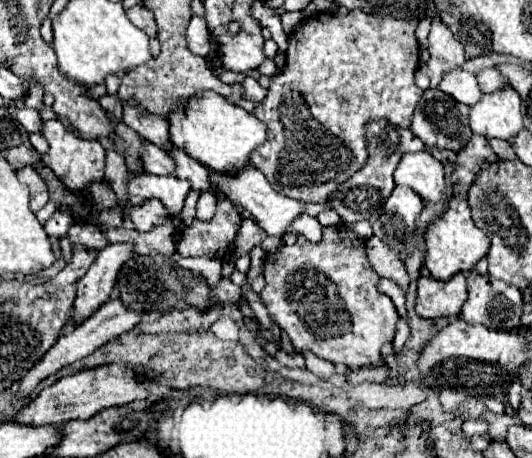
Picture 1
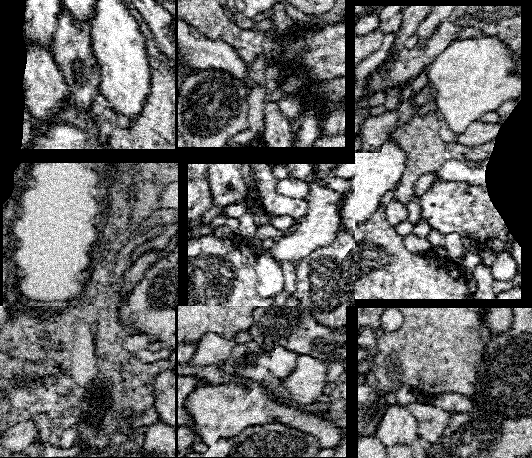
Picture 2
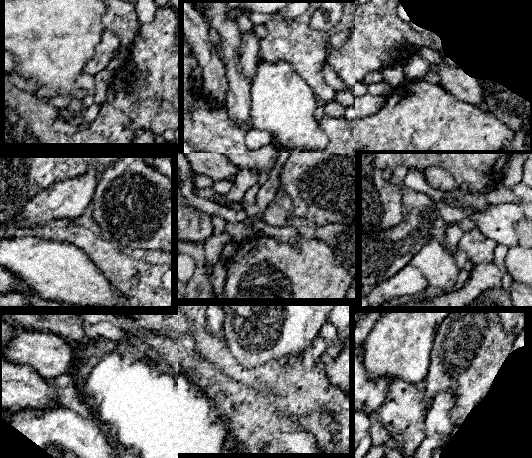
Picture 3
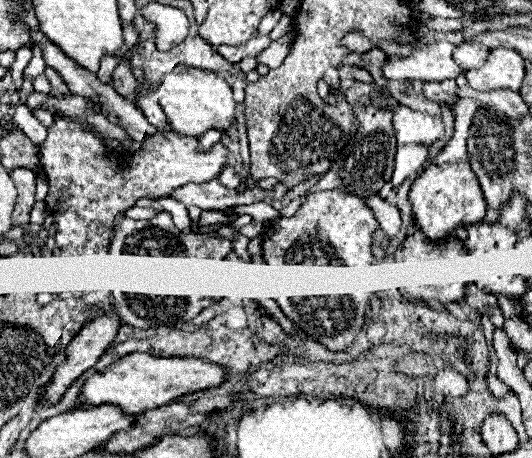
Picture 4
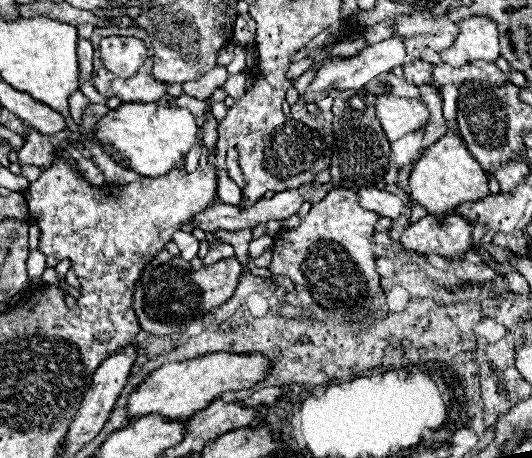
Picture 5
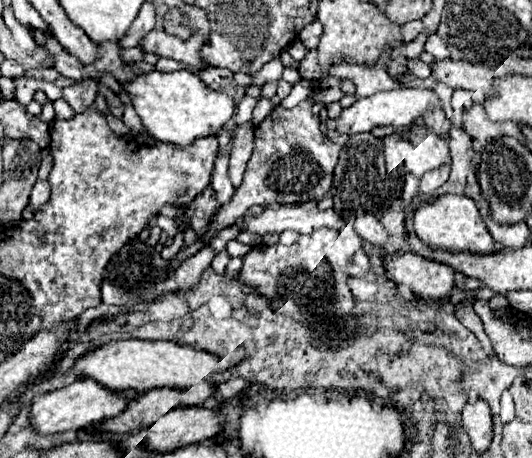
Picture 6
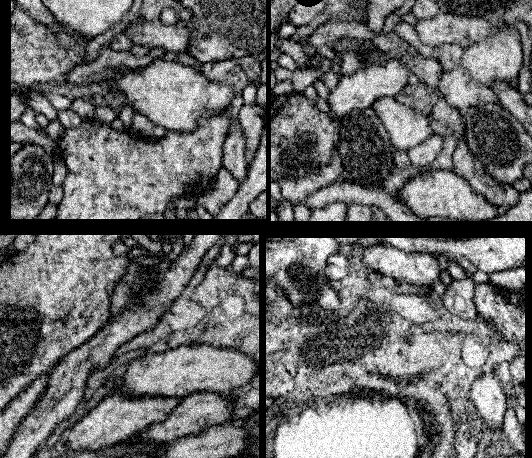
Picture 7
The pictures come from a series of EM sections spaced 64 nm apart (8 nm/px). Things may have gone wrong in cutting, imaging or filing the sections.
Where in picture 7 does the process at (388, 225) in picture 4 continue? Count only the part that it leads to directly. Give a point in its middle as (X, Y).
(359, 215)

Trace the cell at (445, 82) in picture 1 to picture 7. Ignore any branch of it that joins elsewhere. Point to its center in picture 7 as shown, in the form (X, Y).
(358, 91)

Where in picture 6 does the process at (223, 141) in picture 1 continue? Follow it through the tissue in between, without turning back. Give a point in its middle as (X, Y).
(177, 108)

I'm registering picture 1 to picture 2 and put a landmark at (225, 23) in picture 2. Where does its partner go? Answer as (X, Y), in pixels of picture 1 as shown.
(64, 279)

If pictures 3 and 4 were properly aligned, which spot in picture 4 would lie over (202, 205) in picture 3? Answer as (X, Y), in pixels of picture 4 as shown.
(209, 231)

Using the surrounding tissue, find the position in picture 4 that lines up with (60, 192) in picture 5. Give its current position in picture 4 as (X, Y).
(74, 146)

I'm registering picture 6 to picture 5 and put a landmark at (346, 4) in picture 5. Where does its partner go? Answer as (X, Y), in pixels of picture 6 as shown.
(412, 42)

